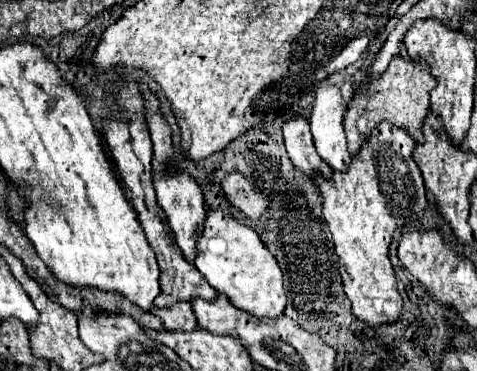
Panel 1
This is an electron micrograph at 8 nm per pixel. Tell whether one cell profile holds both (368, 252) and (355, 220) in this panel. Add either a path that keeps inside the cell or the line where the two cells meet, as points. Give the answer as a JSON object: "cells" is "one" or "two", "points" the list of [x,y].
{"cells":"one","points":[[362,236]]}

